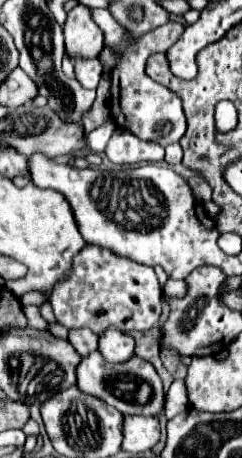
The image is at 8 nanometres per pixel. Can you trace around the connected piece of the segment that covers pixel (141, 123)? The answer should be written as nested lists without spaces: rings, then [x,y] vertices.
[[[173,21],[145,33],[133,45],[127,45],[127,49],[123,49],[121,65],[117,65],[117,69],[113,69],[111,73],[109,111],[115,125],[133,133],[135,137],[143,141],[155,141],[161,147],[179,143],[179,139],[187,131],[187,117],[183,111],[181,97],[177,97],[177,93],[173,93],[169,87],[157,81],[151,81],[149,75],[145,73],[145,63],[155,51],[167,51],[171,45],[175,45],[177,39],[183,35],[183,31],[185,31],[185,25]]]

